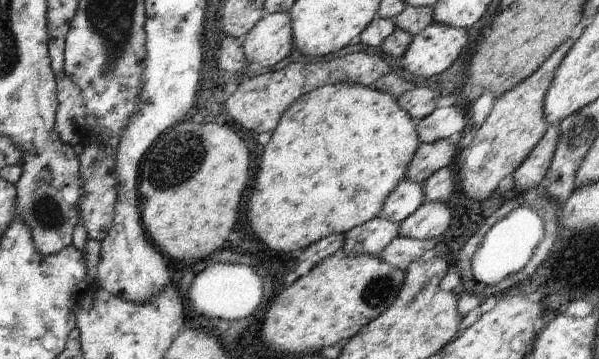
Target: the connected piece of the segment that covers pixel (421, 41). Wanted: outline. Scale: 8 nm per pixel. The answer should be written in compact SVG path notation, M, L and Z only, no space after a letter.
M443 24L428 25L414 36L403 54L401 65L411 74L430 79L451 68L469 46L469 29Z

